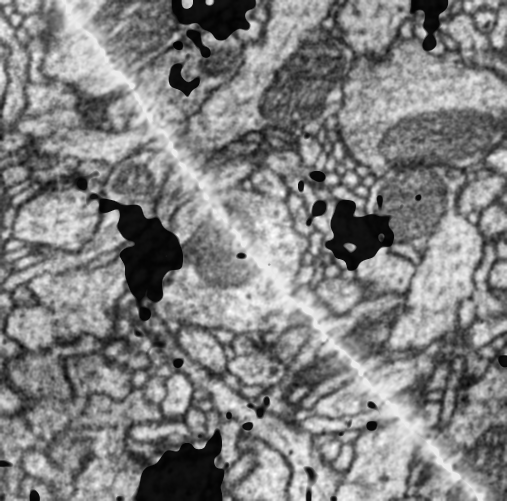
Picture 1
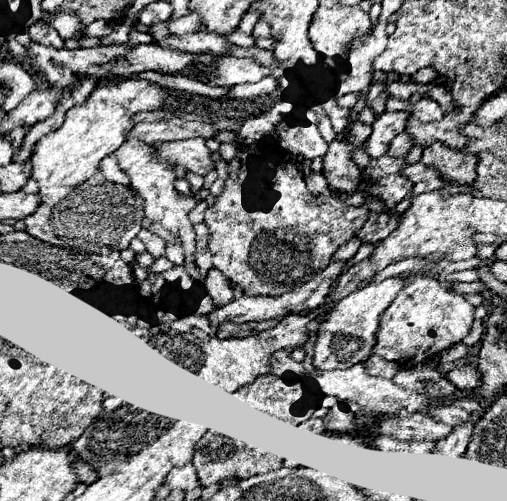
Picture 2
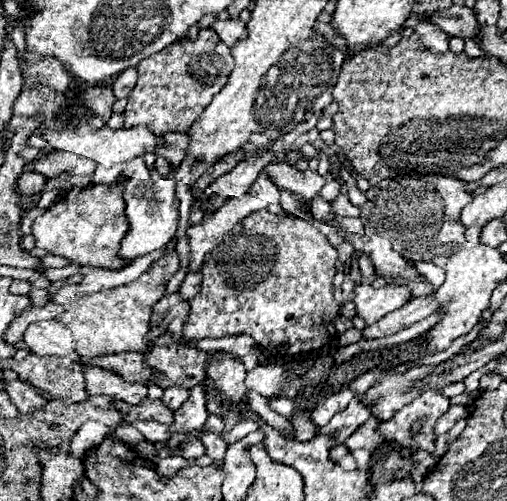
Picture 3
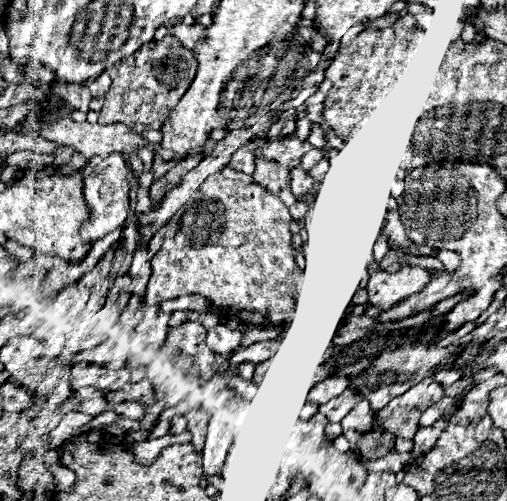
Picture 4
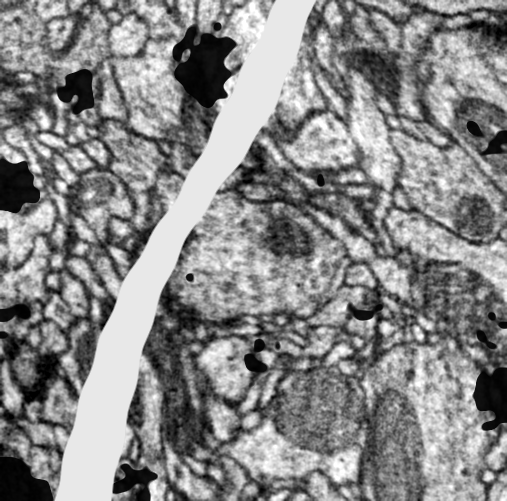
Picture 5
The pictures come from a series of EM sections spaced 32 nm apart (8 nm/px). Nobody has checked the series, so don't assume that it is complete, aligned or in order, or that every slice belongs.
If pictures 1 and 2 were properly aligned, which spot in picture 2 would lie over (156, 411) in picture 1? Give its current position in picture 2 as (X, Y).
(408, 126)

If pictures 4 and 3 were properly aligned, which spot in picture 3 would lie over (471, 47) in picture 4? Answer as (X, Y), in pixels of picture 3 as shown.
(461, 61)

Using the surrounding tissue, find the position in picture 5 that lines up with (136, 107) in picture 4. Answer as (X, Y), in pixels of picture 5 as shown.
(427, 179)

